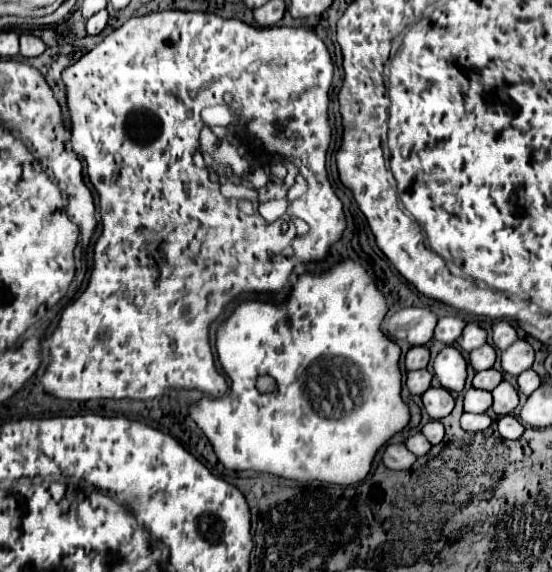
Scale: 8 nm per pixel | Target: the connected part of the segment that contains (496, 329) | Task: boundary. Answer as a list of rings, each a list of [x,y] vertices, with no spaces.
[[[499,320],[499,322],[493,324],[493,336],[491,338],[493,338],[495,348],[503,352],[517,340],[517,332],[515,332],[515,328],[509,322]]]

